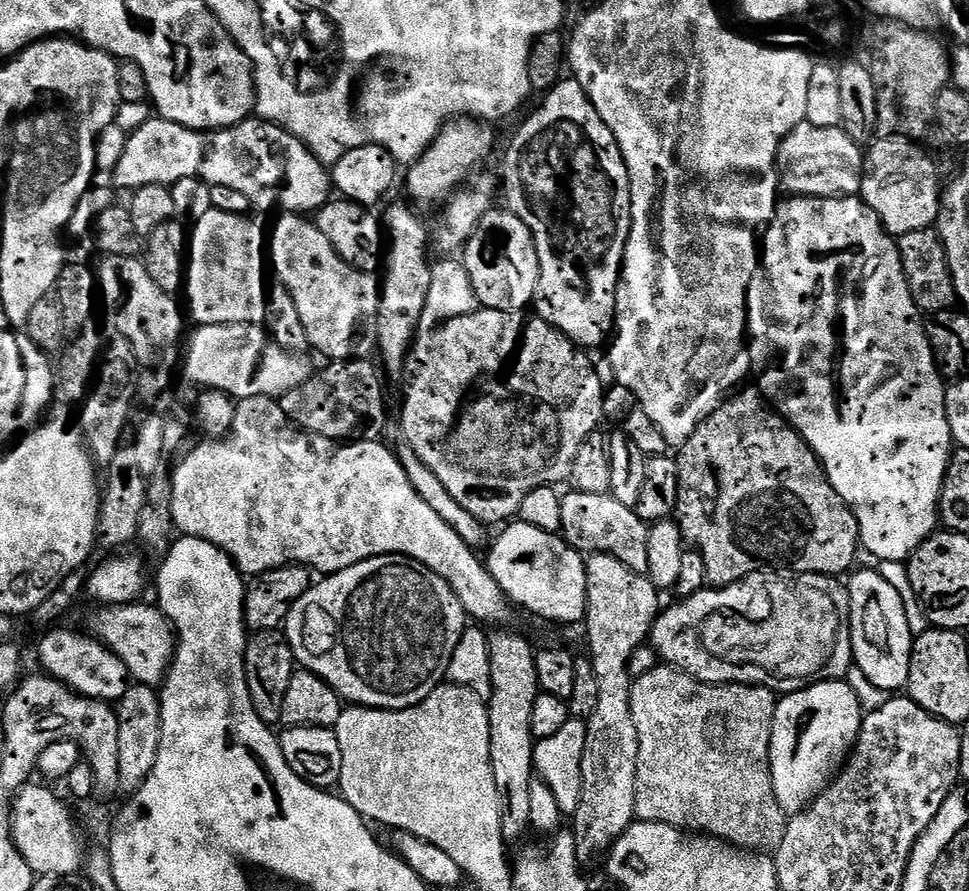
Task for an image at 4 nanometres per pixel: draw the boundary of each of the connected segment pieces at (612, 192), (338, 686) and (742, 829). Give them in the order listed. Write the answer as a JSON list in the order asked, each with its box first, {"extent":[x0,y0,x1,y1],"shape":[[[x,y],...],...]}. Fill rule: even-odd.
[{"extent":[504,78,632,349],"shape":[[[575,78],[561,79],[560,83],[548,89],[540,108],[536,108],[528,116],[528,121],[516,132],[516,137],[512,140],[512,152],[516,156],[508,156],[504,164],[512,168],[505,174],[504,180],[510,187],[520,188],[524,191],[524,200],[528,203],[528,208],[519,209],[518,215],[524,220],[532,232],[533,240],[536,243],[538,262],[540,263],[540,277],[535,289],[534,312],[540,316],[547,324],[551,324],[560,332],[564,333],[573,344],[581,349],[596,348],[600,343],[607,341],[613,335],[616,323],[616,287],[620,285],[620,269],[624,267],[624,247],[630,234],[632,225],[632,199],[630,198],[630,178],[626,170],[626,162],[620,153],[618,142],[614,134],[602,122],[598,110],[588,101],[588,95],[582,90],[582,86]]]},{"extent":[282,556,466,708],"shape":[[[375,556],[358,562],[341,572],[333,572],[317,579],[308,592],[302,594],[302,598],[298,598],[298,602],[294,602],[288,619],[282,625],[282,632],[288,645],[292,648],[295,663],[303,671],[312,672],[318,678],[325,680],[339,694],[341,701],[365,708],[409,708],[422,702],[422,698],[426,698],[438,685],[445,683],[451,656],[459,644],[460,636],[466,629],[464,620],[466,621],[466,613],[462,602],[454,594],[452,587],[438,574],[434,574],[429,568],[415,562],[405,562],[398,556]]]},{"extent":[630,668,788,853],"shape":[[[676,668],[641,671],[632,680],[630,694],[630,710],[638,734],[636,820],[658,822],[689,834],[715,836],[746,852],[775,853],[788,828],[774,794],[768,761],[777,699],[777,693],[752,684],[699,684]]]}]

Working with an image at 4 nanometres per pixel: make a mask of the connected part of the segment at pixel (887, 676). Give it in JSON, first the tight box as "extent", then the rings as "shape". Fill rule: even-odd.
{"extent":[847,571,914,694],"shape":[[[853,571],[847,577],[848,631],[852,634],[852,659],[866,678],[889,694],[907,689],[914,631],[900,592],[876,572]]]}

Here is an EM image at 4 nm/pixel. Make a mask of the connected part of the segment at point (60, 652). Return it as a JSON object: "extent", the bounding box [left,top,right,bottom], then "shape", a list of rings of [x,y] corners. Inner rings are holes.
{"extent":[38,628,130,702],"shape":[[[63,628],[47,631],[39,646],[38,660],[47,675],[66,685],[80,696],[92,700],[118,702],[130,687],[130,677],[125,664],[100,641]]]}

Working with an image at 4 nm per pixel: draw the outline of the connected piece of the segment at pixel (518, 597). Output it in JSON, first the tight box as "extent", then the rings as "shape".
{"extent":[486,522,588,624],"shape":[[[512,522],[504,530],[505,532],[493,542],[492,553],[486,556],[487,570],[494,578],[494,582],[498,582],[504,595],[513,605],[521,604],[526,611],[533,612],[544,620],[553,620],[556,624],[576,624],[579,620],[581,623],[588,611],[588,583],[584,573],[585,557],[575,548],[568,547],[567,543],[556,538],[532,540],[534,529],[526,523]]]}

